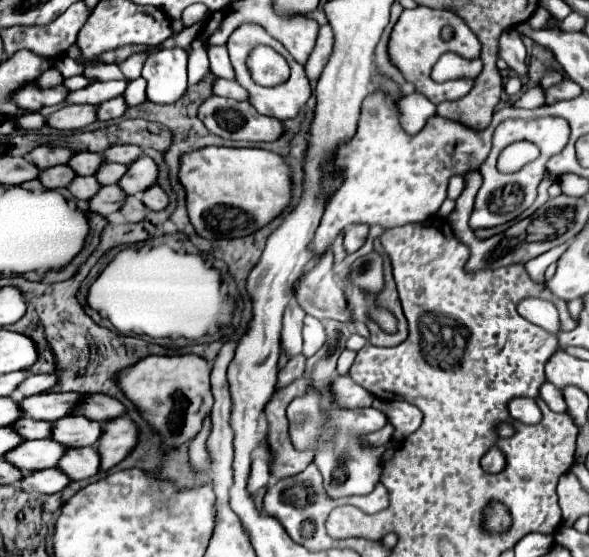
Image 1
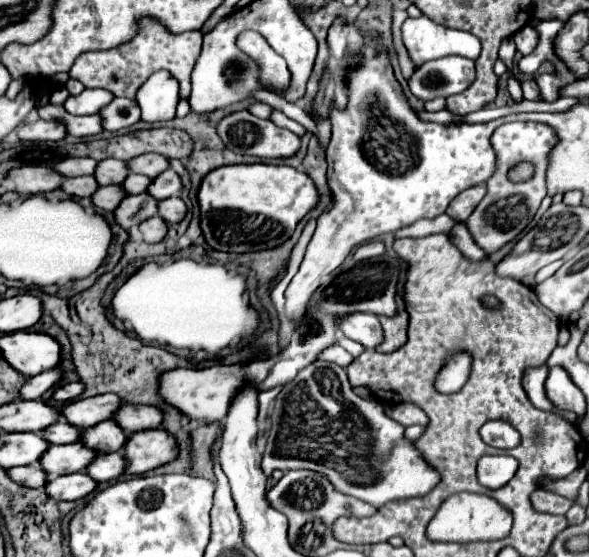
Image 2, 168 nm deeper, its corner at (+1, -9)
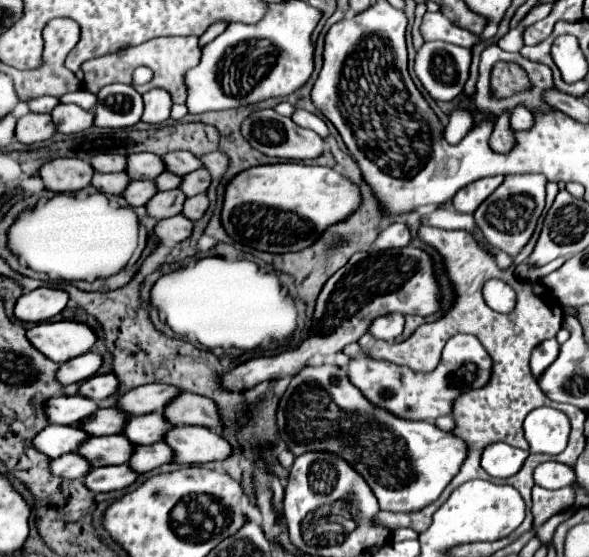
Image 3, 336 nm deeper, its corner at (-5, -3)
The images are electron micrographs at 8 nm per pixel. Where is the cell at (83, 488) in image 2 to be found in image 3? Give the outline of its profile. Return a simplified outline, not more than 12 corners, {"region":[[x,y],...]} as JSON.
{"region":[[130,465],[96,467],[84,477],[90,491],[130,487],[140,473]]}

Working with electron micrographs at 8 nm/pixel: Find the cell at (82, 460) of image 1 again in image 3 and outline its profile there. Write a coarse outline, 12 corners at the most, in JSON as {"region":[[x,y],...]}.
{"region":[[166,441],[138,445],[128,465],[138,473],[174,461]]}

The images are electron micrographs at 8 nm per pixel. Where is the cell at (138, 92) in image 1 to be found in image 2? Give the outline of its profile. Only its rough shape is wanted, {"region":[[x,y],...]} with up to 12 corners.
{"region":[[114,99],[104,111],[106,131],[120,131],[140,121],[134,99]]}

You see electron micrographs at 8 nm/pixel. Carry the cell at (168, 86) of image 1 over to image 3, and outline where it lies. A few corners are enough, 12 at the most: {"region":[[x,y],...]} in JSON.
{"region":[[152,89],[144,97],[146,123],[170,117],[170,95]]}

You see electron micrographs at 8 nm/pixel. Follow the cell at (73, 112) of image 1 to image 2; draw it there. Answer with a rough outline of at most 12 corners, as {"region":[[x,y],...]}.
{"region":[[38,119],[18,127],[24,141],[62,141],[64,123]]}

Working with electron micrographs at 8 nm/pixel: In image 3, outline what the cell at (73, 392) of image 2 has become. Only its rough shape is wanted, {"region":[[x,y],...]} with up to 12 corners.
{"region":[[114,373],[94,375],[80,393],[94,399],[114,395],[120,381]]}

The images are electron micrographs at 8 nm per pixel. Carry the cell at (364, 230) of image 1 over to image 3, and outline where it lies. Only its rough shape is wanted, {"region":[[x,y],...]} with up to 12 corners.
{"region":[[394,223],[376,239],[378,249],[406,247],[412,233],[406,223]]}

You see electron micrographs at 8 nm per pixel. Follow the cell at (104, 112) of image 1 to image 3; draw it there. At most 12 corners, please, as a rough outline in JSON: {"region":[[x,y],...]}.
{"region":[[56,105],[52,123],[70,135],[92,127],[94,113],[78,105]]}

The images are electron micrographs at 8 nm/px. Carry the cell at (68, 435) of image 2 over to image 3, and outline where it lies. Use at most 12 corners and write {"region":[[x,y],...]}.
{"region":[[98,409],[82,421],[92,435],[118,435],[128,413],[122,409]]}

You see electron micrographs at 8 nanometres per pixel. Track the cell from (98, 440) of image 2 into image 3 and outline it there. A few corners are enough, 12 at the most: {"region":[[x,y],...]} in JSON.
{"region":[[158,411],[130,417],[124,435],[136,445],[162,441],[170,421]]}

